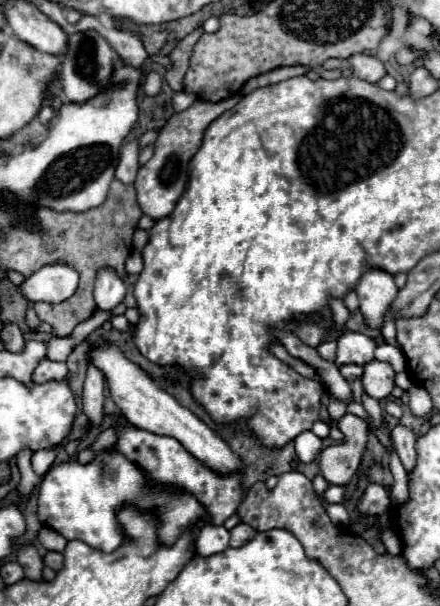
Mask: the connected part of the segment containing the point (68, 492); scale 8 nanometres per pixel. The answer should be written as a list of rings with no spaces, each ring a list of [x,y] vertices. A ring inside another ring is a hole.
[[[105,448],[101,452],[95,452],[93,460],[83,464],[79,460],[65,460],[55,464],[45,478],[39,484],[39,498],[37,498],[37,516],[41,520],[43,526],[49,526],[53,530],[57,530],[61,536],[65,536],[67,540],[83,540],[85,544],[89,544],[91,548],[97,548],[101,552],[113,552],[117,550],[121,544],[131,542],[131,538],[123,532],[123,526],[117,520],[117,512],[123,506],[133,506],[139,512],[145,514],[153,514],[157,518],[157,540],[163,546],[173,546],[181,534],[189,532],[197,522],[201,522],[201,518],[205,518],[205,508],[203,504],[185,488],[179,486],[161,486],[155,484],[147,472],[143,472],[143,468],[139,468],[135,462],[127,460],[121,452],[117,452],[115,448]]]

